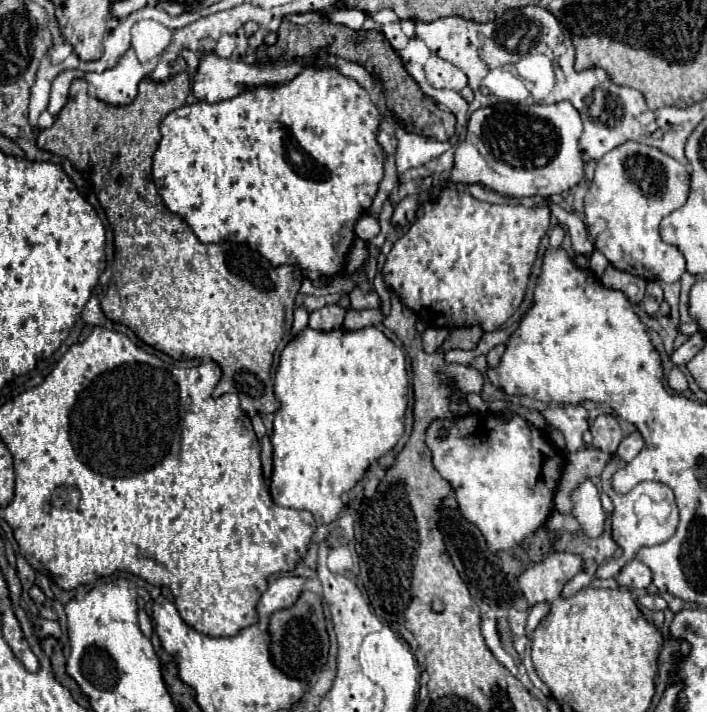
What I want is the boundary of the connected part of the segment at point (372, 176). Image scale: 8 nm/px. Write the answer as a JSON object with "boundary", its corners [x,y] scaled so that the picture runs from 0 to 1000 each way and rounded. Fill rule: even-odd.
{"boundary":[[[438,93],[438,96],[430,96],[407,118],[368,121],[362,126],[348,126],[328,140],[317,140],[317,143],[306,143],[306,146],[294,146],[294,143],[263,146],[252,154],[240,157],[226,174],[229,197],[218,216],[215,250],[218,250],[218,258],[223,261],[223,272],[235,284],[235,289],[246,301],[260,306],[286,340],[306,343],[314,337],[325,337],[325,340],[351,343],[356,351],[365,351],[373,362],[379,362],[379,368],[385,368],[385,374],[399,374],[399,371],[419,374],[419,376],[424,376],[427,388],[436,393],[450,393],[455,388],[475,388],[475,385],[487,382],[489,360],[504,334],[501,317],[504,317],[506,306],[515,303],[521,298],[521,292],[526,289],[526,281],[535,270],[535,258],[543,247],[543,239],[540,239],[543,211],[537,211],[537,202],[532,199],[532,183],[537,183],[537,169],[540,169],[540,163],[537,163],[535,149],[526,143],[526,135],[501,110],[484,107],[475,96]]]}

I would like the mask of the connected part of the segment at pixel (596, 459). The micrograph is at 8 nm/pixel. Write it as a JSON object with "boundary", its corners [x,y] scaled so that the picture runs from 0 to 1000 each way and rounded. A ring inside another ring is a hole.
{"boundary":[[[820,629],[809,638],[801,640],[801,649],[795,654],[795,671],[789,677],[786,694],[784,694],[784,708],[792,719],[806,719],[809,708],[806,708],[806,691],[826,677],[829,671],[840,671],[849,669],[857,649],[863,646],[863,638],[854,638],[846,629]]]}

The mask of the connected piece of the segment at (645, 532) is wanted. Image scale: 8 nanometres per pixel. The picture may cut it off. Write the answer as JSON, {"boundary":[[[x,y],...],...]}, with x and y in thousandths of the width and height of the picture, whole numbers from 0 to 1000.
{"boundary":[[[868,643],[860,652],[860,657],[851,666],[851,688],[863,697],[868,716],[863,722],[863,747],[866,747],[866,758],[880,770],[880,781],[877,784],[866,784],[863,789],[854,792],[856,796],[849,796],[849,802],[843,802],[840,809],[835,809],[827,803],[816,806],[809,815],[801,819],[795,830],[795,838],[803,840],[818,829],[835,822],[843,813],[870,812],[871,806],[880,801],[883,792],[888,792],[900,775],[911,767],[928,767],[942,761],[959,739],[959,728],[956,725],[956,705],[953,705],[953,694],[942,680],[934,677],[905,677],[900,685],[894,685],[885,694],[871,694],[863,683],[863,671],[868,666]]]}

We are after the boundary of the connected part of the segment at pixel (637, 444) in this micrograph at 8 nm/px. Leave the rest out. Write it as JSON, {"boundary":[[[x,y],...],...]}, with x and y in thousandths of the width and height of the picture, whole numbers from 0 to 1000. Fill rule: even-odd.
{"boundary":[[[900,604],[900,607],[894,607],[891,612],[885,612],[885,615],[877,621],[877,626],[874,626],[871,635],[905,635],[908,626],[911,626],[911,615],[908,615],[905,607]]]}

